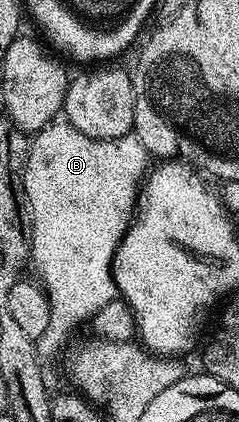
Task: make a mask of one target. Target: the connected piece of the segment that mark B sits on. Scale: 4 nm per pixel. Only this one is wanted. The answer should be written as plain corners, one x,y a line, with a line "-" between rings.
66,121
50,123
34,132
23,170
23,188
31,217
30,262
33,267
35,263
35,271
51,302
49,329
35,345
40,363
50,364
50,359
62,349
67,333
117,297
113,278
115,251
137,210
141,184
149,171
147,159
149,153
134,133
116,139
94,139

